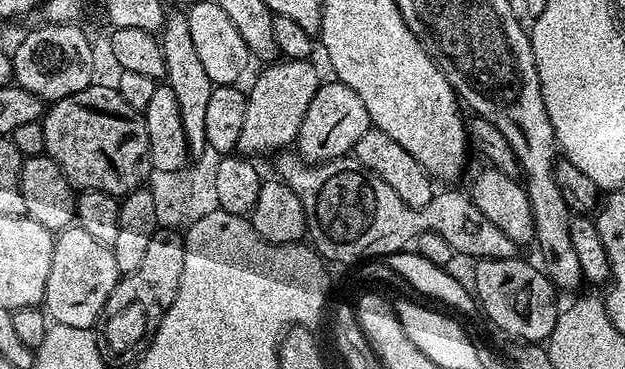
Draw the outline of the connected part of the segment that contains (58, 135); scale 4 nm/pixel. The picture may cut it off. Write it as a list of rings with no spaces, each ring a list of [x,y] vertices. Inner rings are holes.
[[[93,82],[86,90],[55,101],[42,117],[44,150],[66,174],[73,189],[102,190],[123,198],[141,187],[152,172],[148,131],[141,113],[135,112],[111,84]]]

